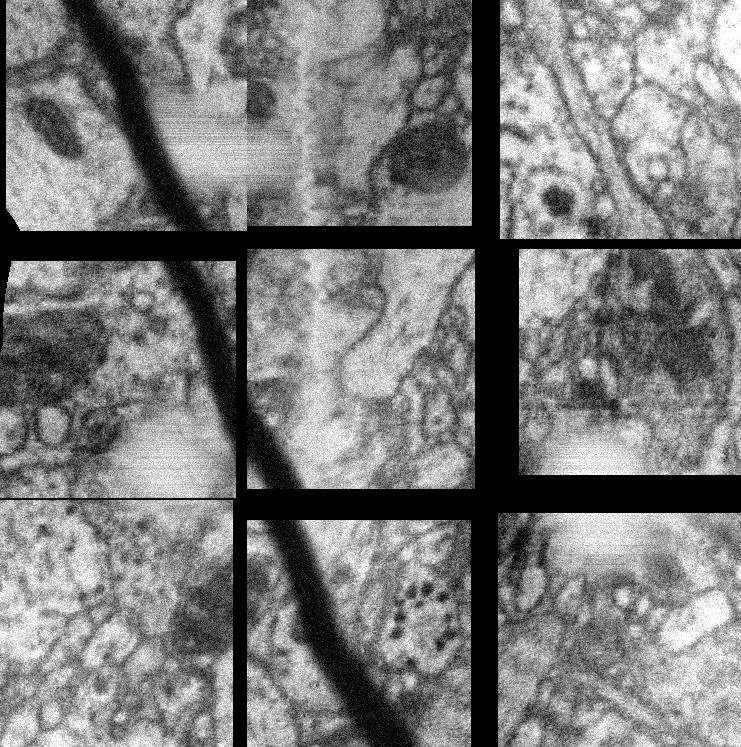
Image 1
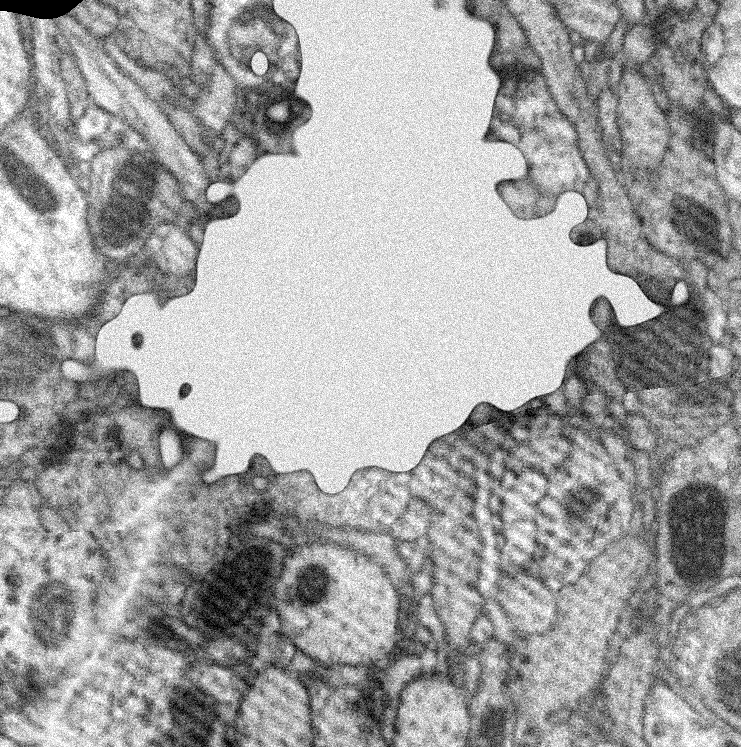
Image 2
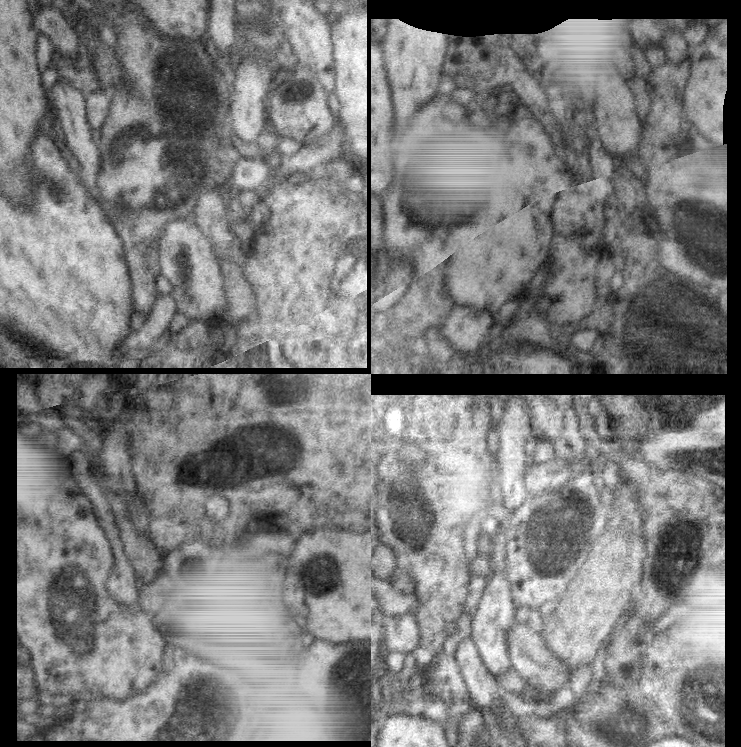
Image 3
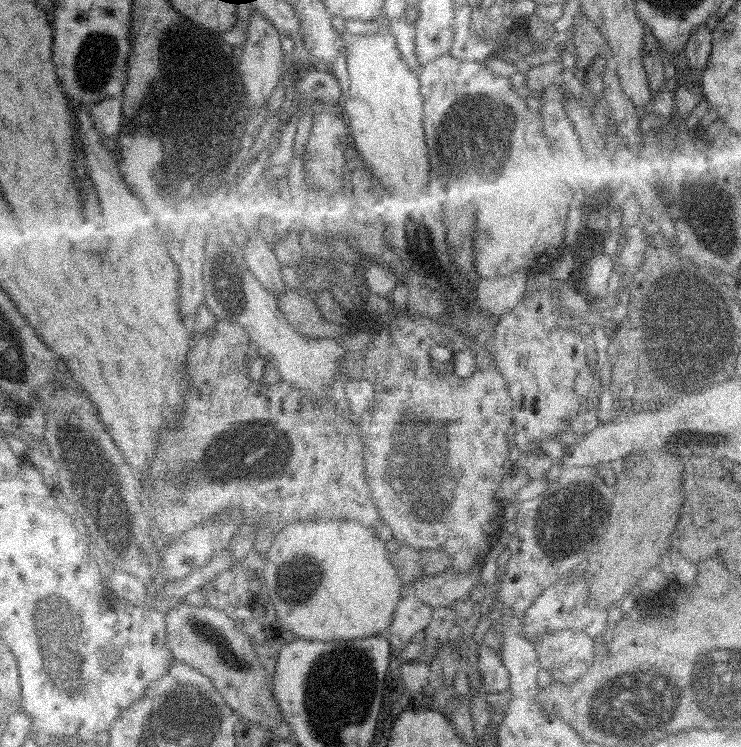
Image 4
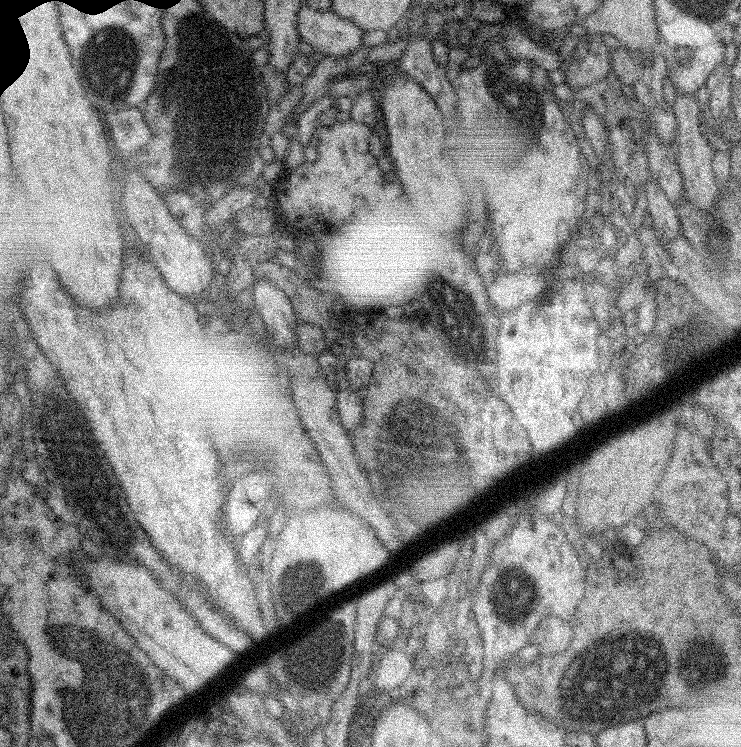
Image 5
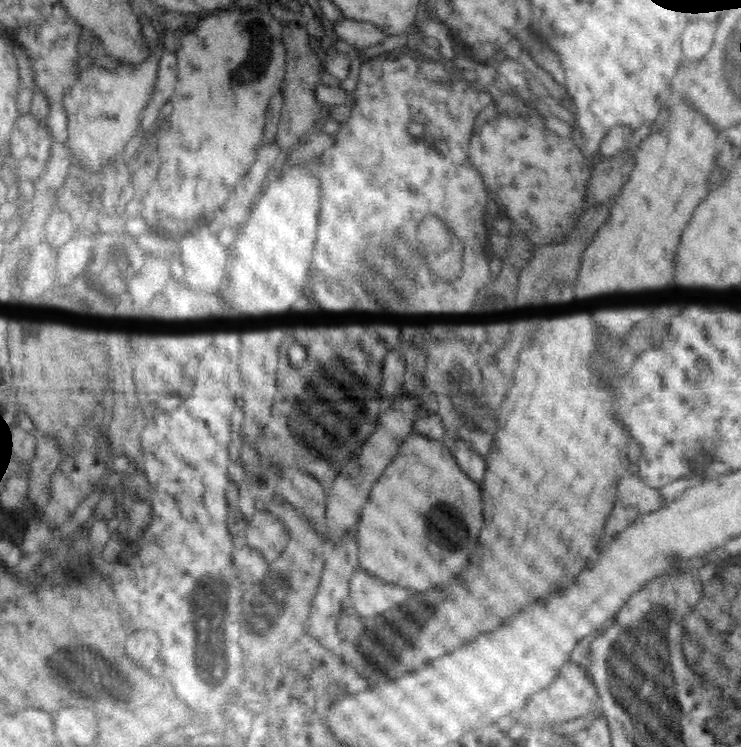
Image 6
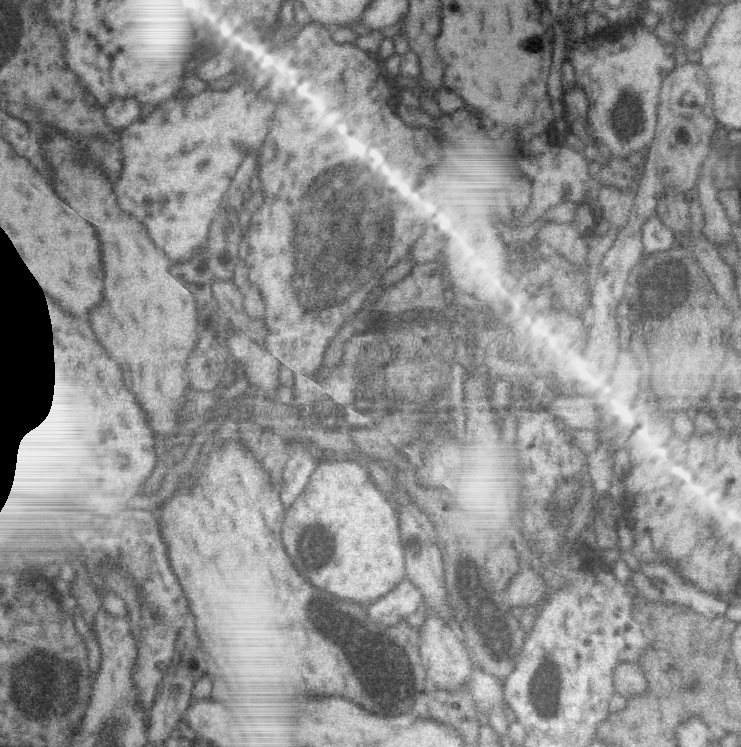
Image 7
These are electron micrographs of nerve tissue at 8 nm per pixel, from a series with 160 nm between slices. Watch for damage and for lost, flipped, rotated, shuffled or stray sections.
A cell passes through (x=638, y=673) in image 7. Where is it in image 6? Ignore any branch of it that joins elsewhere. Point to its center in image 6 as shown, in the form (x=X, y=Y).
(x=143, y=647)

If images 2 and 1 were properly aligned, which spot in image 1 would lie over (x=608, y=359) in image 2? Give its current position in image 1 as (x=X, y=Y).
(x=636, y=336)

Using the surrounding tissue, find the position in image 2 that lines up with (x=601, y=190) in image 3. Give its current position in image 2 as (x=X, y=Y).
(x=585, y=173)

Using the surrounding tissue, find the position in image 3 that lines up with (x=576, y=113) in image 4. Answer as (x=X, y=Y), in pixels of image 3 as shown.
(x=556, y=137)

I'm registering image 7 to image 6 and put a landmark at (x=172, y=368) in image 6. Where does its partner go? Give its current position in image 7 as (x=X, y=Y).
(x=563, y=387)

